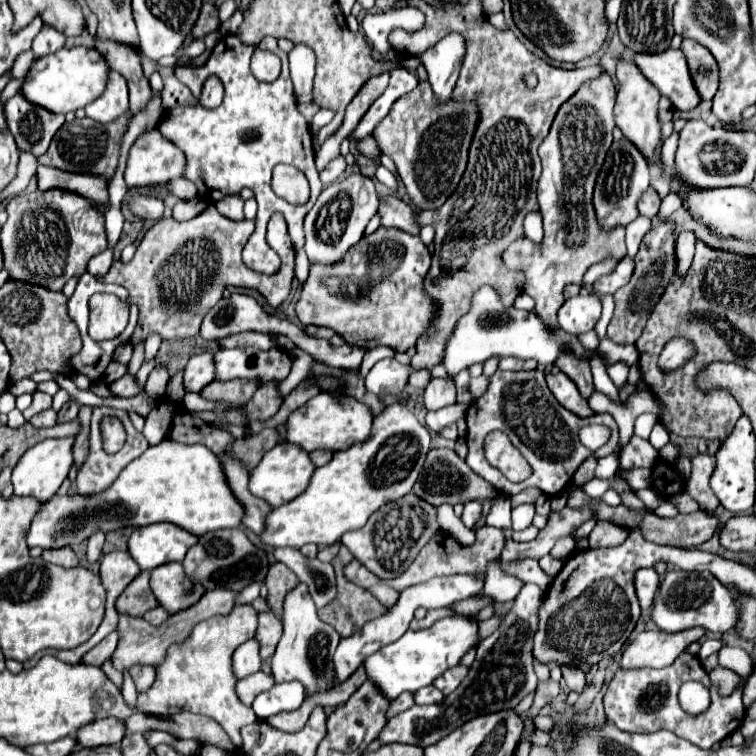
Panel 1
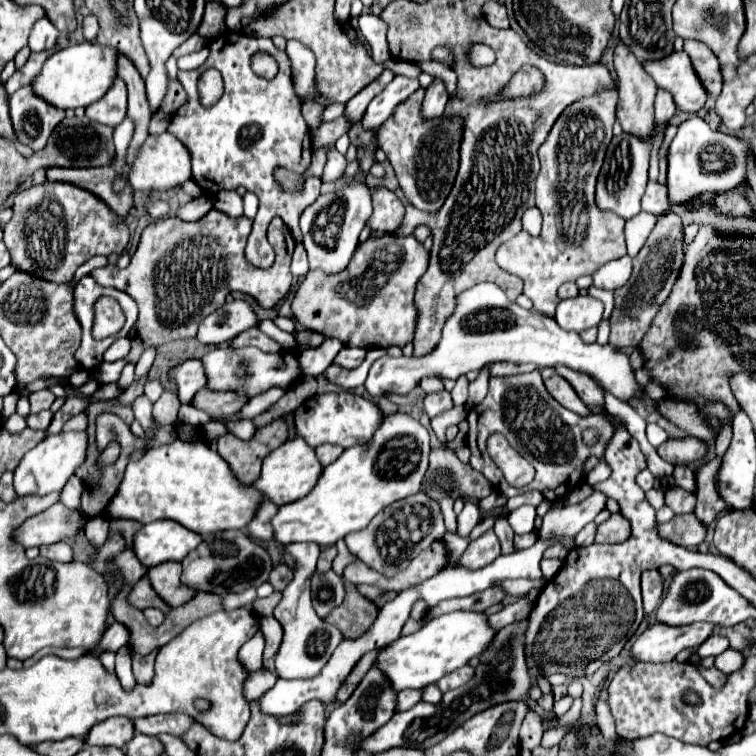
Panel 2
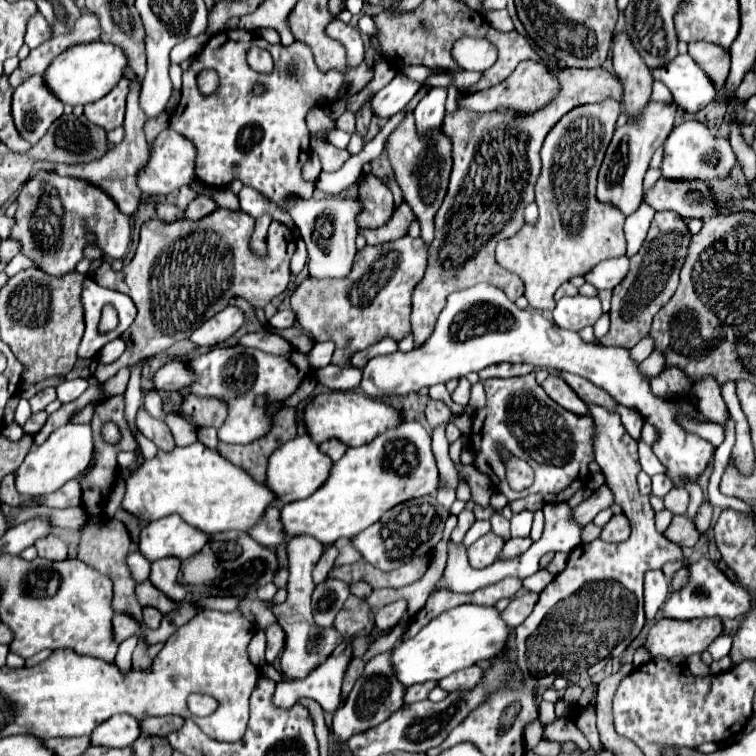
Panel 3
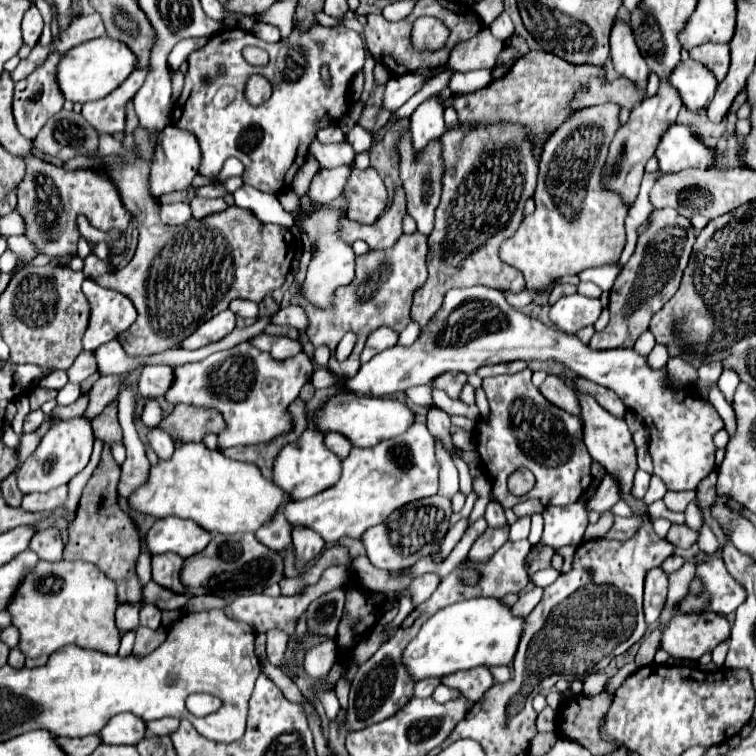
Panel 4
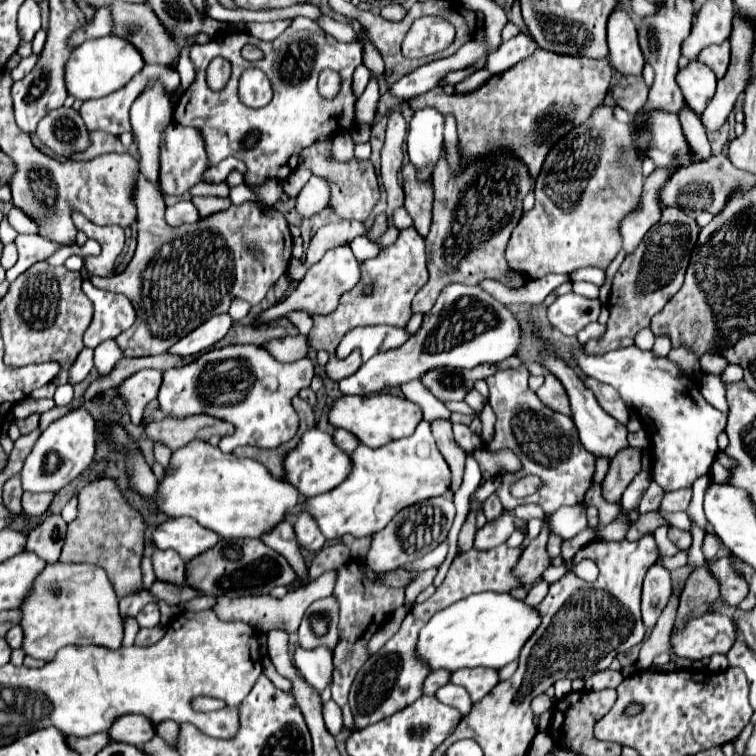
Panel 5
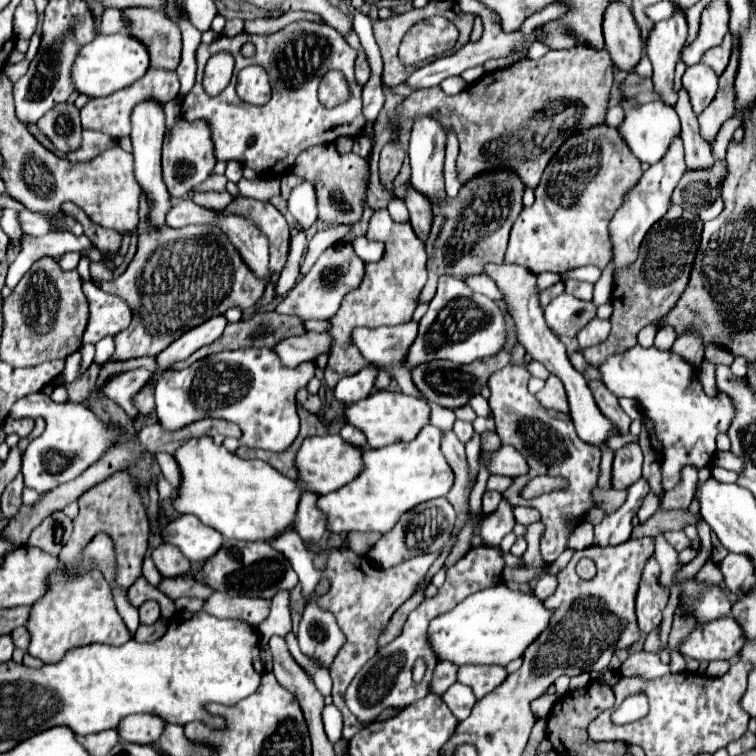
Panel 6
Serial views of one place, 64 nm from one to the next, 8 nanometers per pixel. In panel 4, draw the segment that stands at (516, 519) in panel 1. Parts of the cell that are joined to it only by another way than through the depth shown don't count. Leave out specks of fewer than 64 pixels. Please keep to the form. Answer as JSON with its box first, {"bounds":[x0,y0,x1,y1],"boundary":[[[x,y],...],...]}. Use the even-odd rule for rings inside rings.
{"bounds":[510,516,530,540],"boundary":[[[522,516],[514,524],[510,524],[510,540],[522,540],[528,538],[530,532],[530,518]]]}

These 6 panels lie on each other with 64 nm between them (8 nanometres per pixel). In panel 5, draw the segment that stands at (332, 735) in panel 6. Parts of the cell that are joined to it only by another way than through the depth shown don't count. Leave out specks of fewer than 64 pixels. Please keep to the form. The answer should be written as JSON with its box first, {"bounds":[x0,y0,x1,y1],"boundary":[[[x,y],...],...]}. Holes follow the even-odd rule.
{"bounds":[324,700,342,736],"boundary":[[[334,700],[324,702],[324,722],[326,722],[328,732],[334,736],[342,730],[342,712]]]}

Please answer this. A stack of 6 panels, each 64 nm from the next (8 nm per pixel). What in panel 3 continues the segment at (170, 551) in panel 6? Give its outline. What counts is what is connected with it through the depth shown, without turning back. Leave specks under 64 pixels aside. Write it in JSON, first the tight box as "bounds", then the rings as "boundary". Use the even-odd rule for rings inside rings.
{"bounds":[150,556,188,602],"boundary":[[[172,556],[156,560],[156,564],[150,566],[150,582],[172,602],[182,602],[188,596],[186,588],[178,584],[178,572],[180,572],[180,560]]]}

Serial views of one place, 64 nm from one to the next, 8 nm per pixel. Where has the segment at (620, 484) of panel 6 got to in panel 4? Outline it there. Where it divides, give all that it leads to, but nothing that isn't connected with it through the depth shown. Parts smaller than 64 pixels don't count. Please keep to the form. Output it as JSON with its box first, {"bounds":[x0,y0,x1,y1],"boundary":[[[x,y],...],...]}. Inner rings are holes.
{"bounds":[586,476,620,512],"boundary":[[[604,476],[596,494],[586,502],[586,510],[594,512],[606,512],[620,500],[620,492],[616,492],[616,480],[612,476]]]}

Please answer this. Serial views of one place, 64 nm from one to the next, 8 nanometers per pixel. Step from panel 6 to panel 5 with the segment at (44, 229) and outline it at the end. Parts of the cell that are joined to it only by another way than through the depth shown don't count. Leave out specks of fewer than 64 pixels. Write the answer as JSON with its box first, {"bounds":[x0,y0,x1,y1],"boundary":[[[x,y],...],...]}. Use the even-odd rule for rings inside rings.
{"bounds":[8,208,38,234],"boundary":[[[10,208],[10,212],[8,212],[8,222],[10,222],[10,226],[12,226],[16,232],[32,232],[32,234],[38,232],[36,222],[30,220],[28,216],[24,216],[24,212],[20,212],[18,208]]]}

